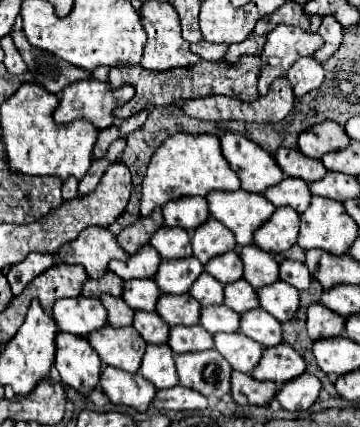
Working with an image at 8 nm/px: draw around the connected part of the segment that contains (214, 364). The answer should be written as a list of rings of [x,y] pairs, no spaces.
[[[216,350],[198,354],[174,354],[180,384],[204,396],[224,398],[230,394],[232,368]]]

